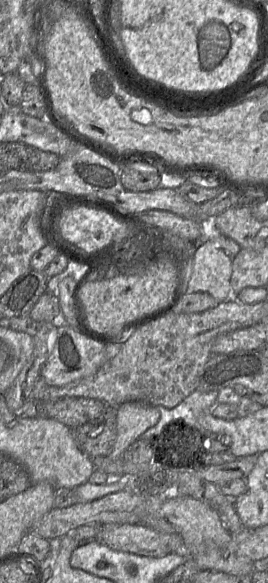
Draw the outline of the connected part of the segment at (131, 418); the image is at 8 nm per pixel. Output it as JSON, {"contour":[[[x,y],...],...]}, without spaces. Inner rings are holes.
{"contour":[[[125,402],[117,408],[116,439],[109,457],[121,460],[126,449],[160,420],[157,406],[147,402]]]}

